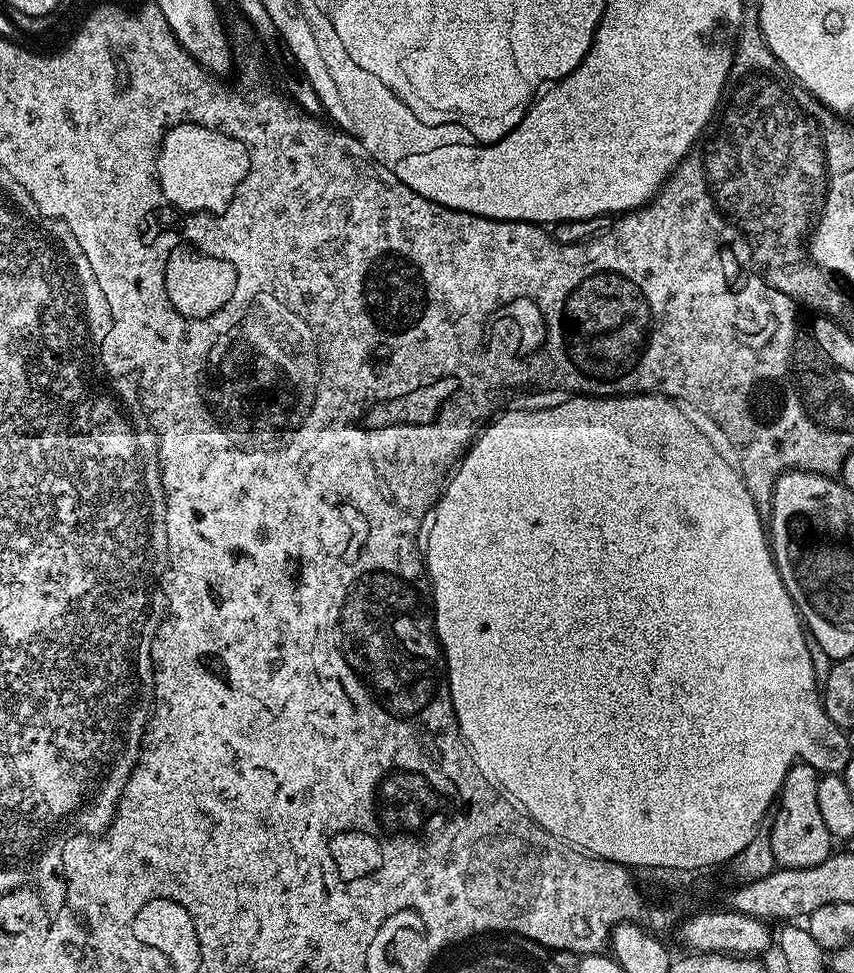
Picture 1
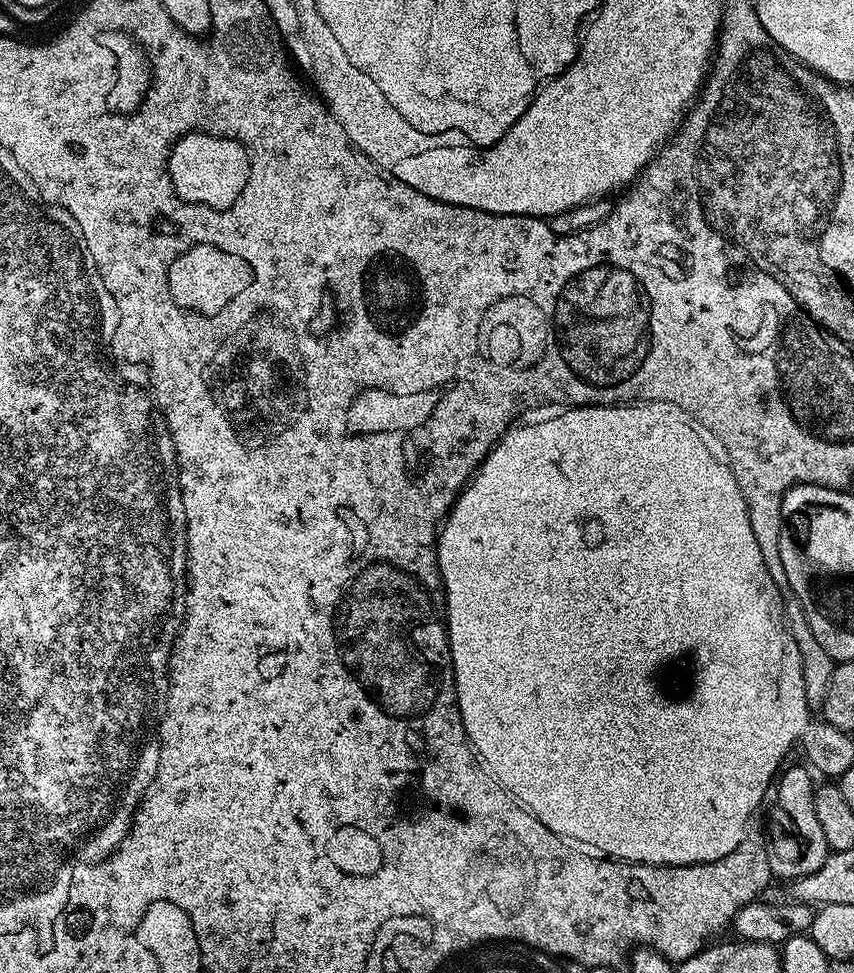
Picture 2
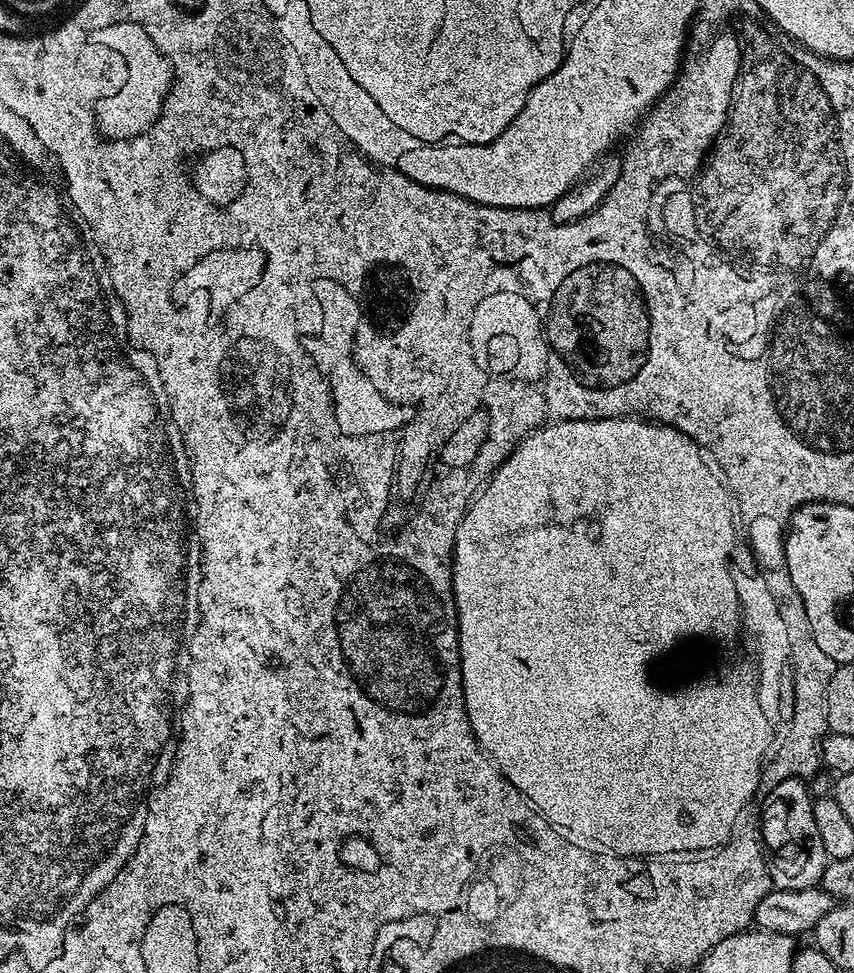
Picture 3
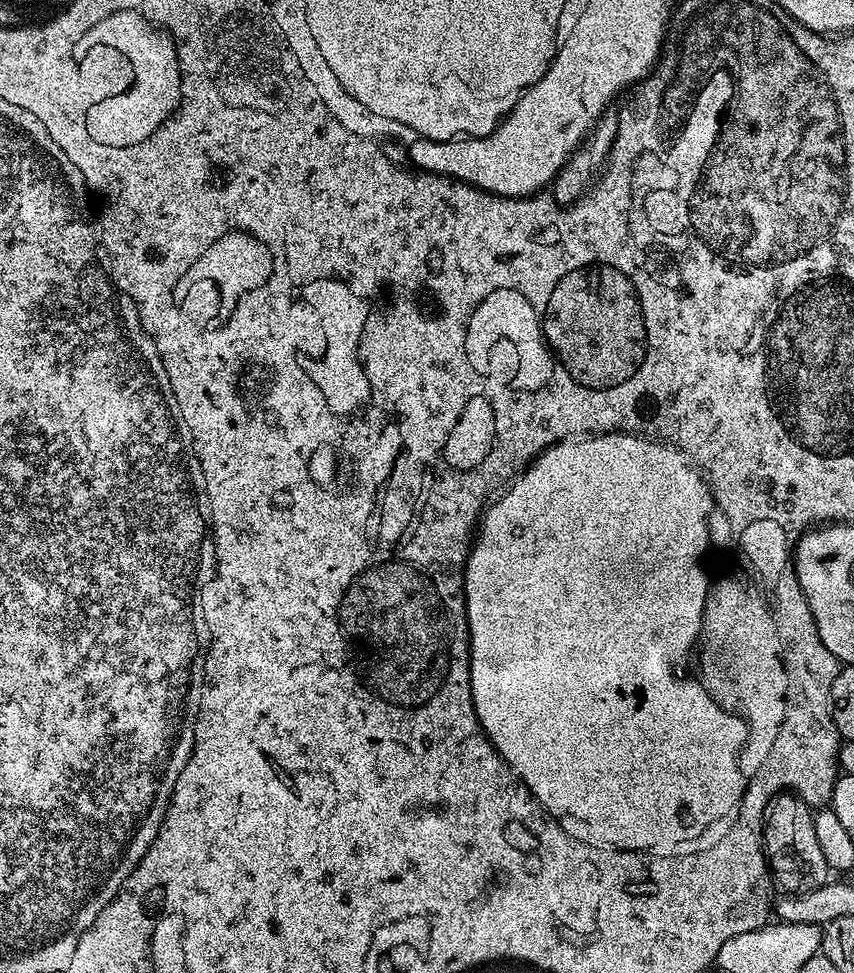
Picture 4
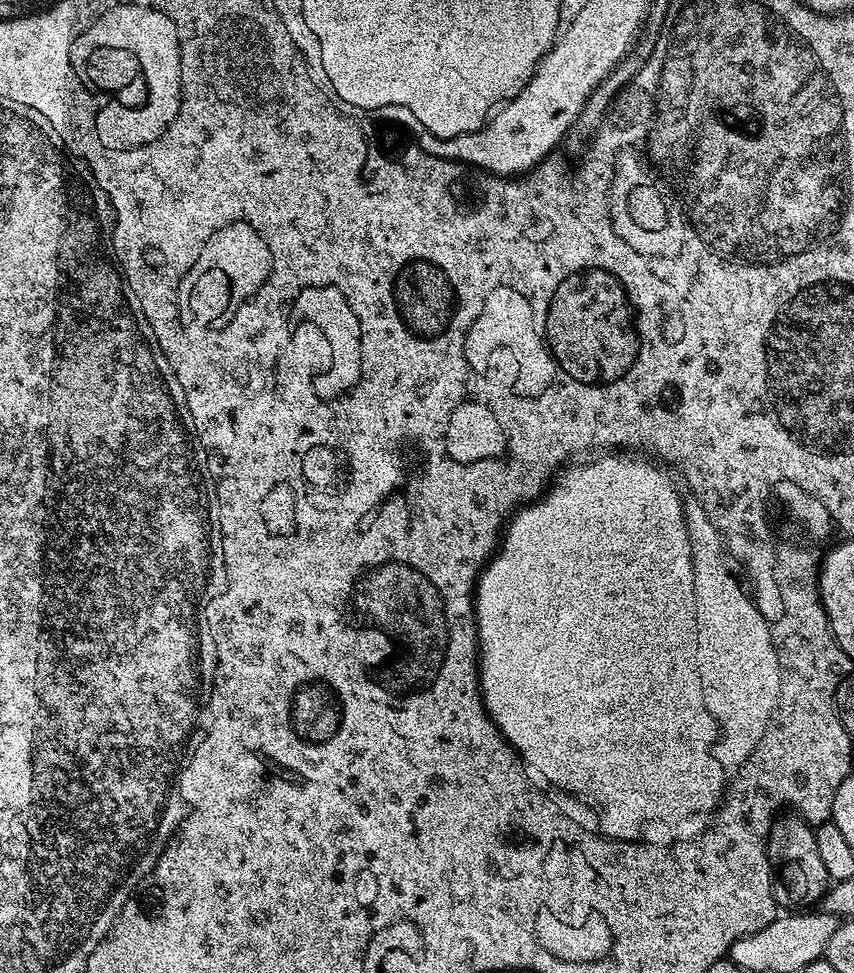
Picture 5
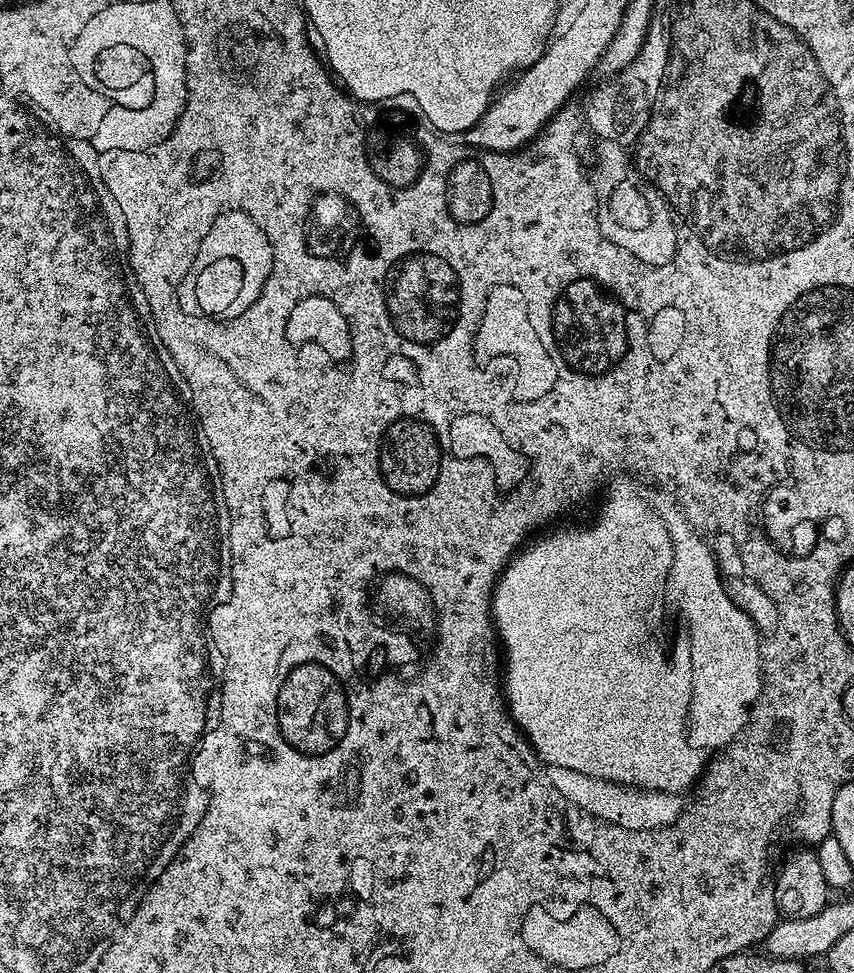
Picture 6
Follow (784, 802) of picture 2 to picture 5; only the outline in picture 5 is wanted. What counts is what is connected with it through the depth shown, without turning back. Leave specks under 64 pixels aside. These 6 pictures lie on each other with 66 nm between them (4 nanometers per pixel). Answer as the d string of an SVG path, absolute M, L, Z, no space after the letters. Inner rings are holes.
M784 814L773 823L768 837L768 855L778 881L778 904L781 909L808 910L819 905L830 887L830 879L818 854L813 825L805 817Z

